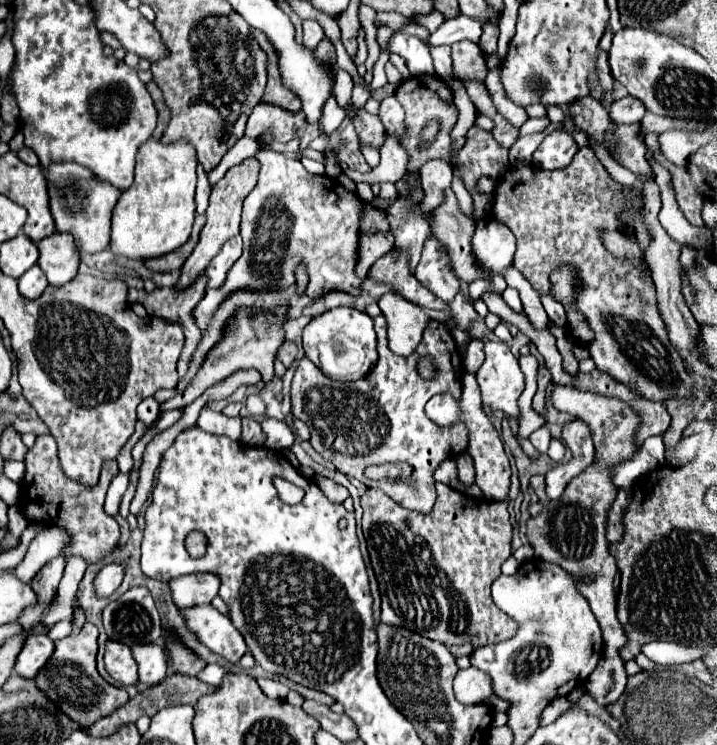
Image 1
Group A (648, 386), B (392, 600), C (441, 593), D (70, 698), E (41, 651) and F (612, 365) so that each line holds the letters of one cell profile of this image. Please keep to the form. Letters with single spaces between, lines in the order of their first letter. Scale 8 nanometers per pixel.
A F
B C
D
E

